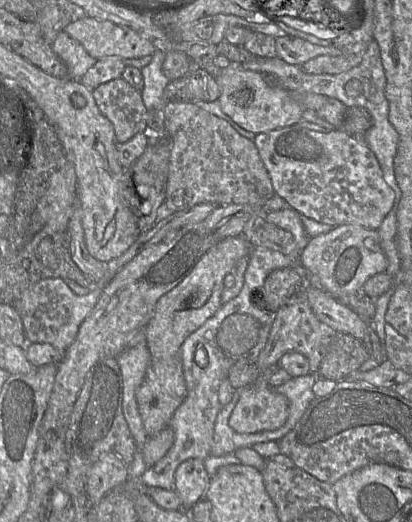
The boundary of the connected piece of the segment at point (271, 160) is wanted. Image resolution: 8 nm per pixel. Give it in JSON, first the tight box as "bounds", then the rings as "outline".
{"bounds":[254,123,395,230],"outline":[[[297,123],[258,133],[254,143],[275,194],[312,220],[333,227],[355,224],[378,230],[393,207],[395,193],[385,182],[375,154],[342,129],[323,133]]]}

